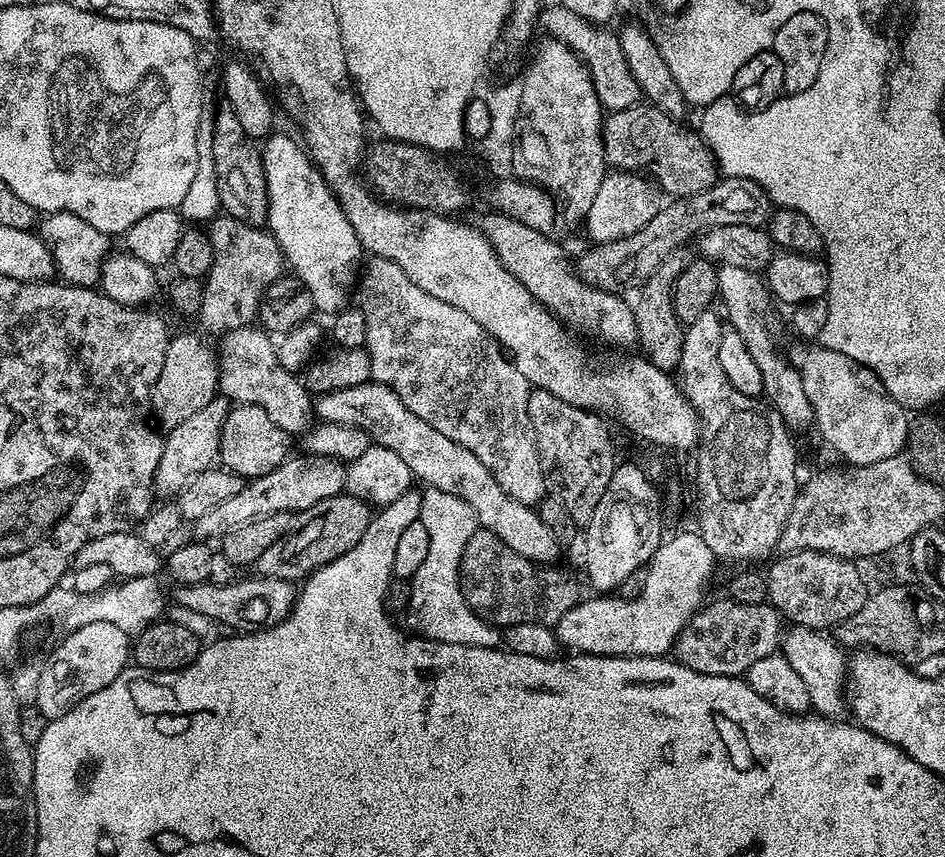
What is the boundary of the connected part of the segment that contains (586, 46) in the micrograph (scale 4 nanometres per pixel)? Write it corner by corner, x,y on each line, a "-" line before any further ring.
564,6
545,7
538,17
539,27
548,31
549,37
567,45
584,62
590,73
595,94
605,111
628,109
641,101
642,95
629,71
619,35
602,26
589,23

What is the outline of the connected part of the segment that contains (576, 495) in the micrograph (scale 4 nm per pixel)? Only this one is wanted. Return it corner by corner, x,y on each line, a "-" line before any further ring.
541,388
529,391
528,413
536,435
536,449
542,458
543,467
550,470
551,491
560,499
562,506
566,506
566,514
574,518
577,526
587,526
598,502
602,502
602,494
606,494
606,486
610,486
614,470
618,467
616,452
612,449
612,436
604,426
605,421
597,413
575,408
570,402
562,402
562,398
554,398
554,394

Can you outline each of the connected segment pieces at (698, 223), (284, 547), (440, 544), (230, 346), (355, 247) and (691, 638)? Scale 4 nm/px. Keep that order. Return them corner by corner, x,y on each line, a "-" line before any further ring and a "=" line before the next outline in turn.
724,176
698,194
669,199
664,209
654,218
650,218
650,222
646,222
642,230
605,244
588,246
580,256
578,275
582,282
603,292
628,294
631,288
639,290
669,253
687,245
700,233
714,226
764,228
772,211
774,205
762,186
758,186
758,182
750,182
737,176
=
347,494
326,498
305,512
295,513
292,529
263,552
262,558
256,560
255,571
270,578
303,581
322,566
334,562
334,558
342,558
346,550
354,550
364,529
370,526
373,515
373,509
365,500
=
425,487
420,497
420,521
426,526
430,538
430,550
422,566
410,578
412,593
408,596
409,633
423,636
425,640
437,640
443,644
495,648
501,643
501,629
486,623
466,602
460,589
460,563
462,550
470,542
470,534
477,530
476,515
460,496
446,494
446,490
=
245,326
231,329
221,340
224,341
218,347
219,391
236,404
262,406
262,410
266,410
267,416
274,421
274,426
282,426
286,433
307,432
314,420
313,397
297,373
279,364
273,337
259,327
=
272,134
263,141
262,153
266,178
266,194
268,195
267,231
278,242
280,251
289,269
297,280
304,284
312,299
312,307
317,313
328,312
335,314
349,307
354,289
358,284
358,269
361,267
362,249
358,242
358,236
354,234
354,228
346,218
346,214
340,208
336,195
332,193
322,174
312,163
312,157
299,143
296,144
288,136
276,136
=
727,598
705,603
678,634
674,656
698,674
743,677
754,662
777,655
782,648
785,621
771,604
746,606

